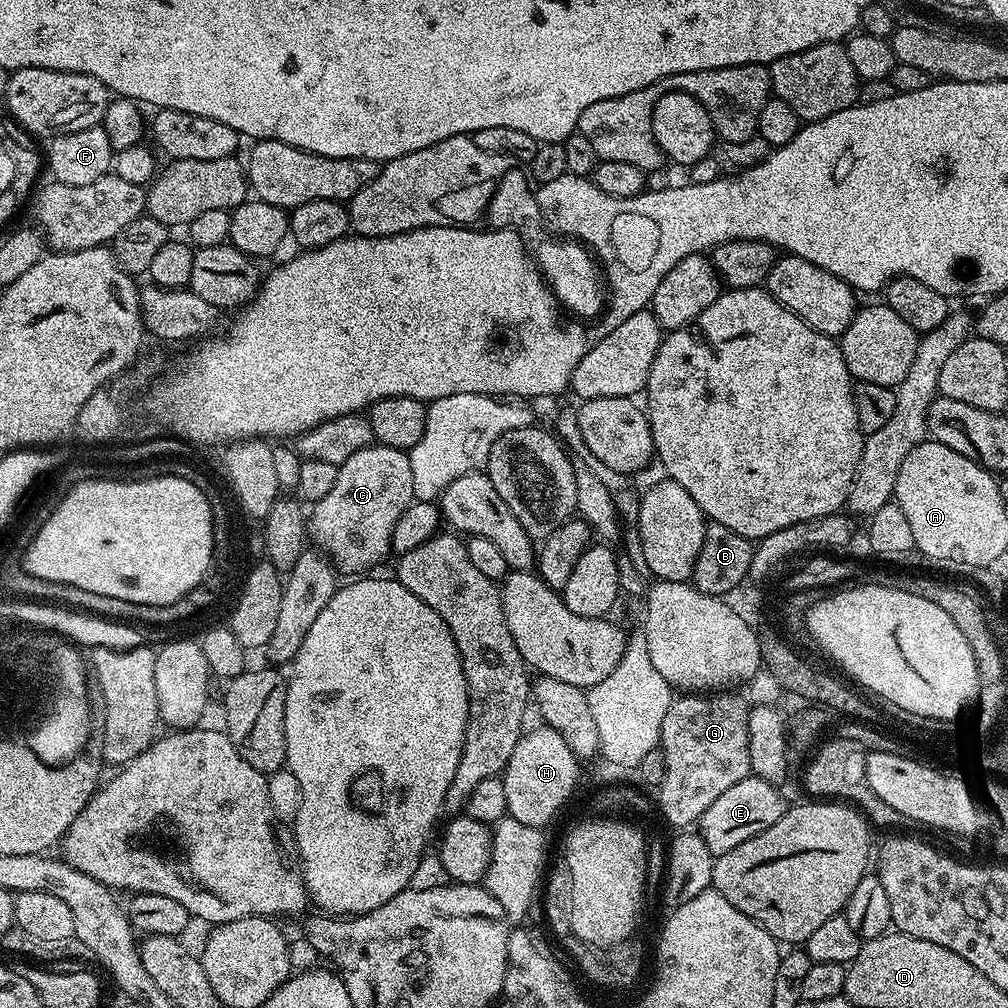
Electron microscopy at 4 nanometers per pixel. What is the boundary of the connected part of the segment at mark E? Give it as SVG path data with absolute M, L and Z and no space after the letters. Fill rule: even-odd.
M750 774L742 782L730 786L726 794L718 794L710 810L706 810L706 814L702 814L698 822L700 836L706 842L713 857L734 850L734 846L746 842L746 838L754 838L754 834L758 834L763 828L774 826L774 822L782 818L782 814L786 811L786 803L784 804L776 788L779 787L773 781L760 780Z

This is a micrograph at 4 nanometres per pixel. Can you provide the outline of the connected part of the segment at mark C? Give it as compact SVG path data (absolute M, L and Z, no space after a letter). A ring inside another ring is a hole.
M375 442L368 444L358 454L350 454L344 464L338 467L338 479L334 481L334 487L326 498L315 501L311 505L310 515L306 520L306 532L309 537L317 540L319 547L326 550L333 565L341 573L356 572L352 574L364 574L367 568L383 562L392 552L392 535L394 526L398 526L398 518L414 502L412 491L414 490L414 478L410 475L410 458L407 452L391 448L385 444Z

